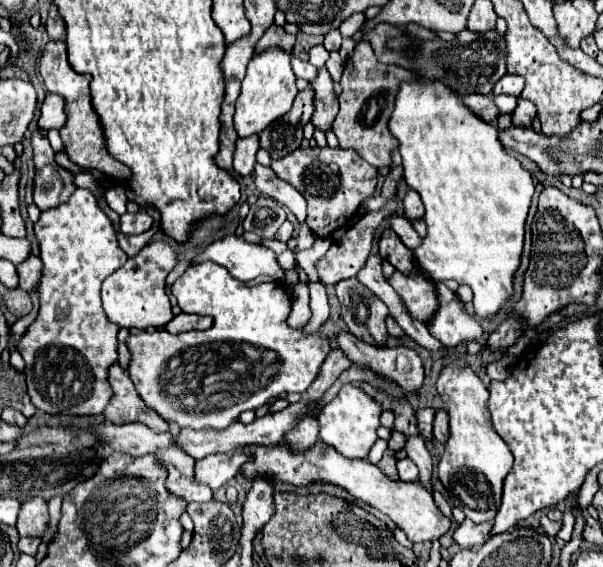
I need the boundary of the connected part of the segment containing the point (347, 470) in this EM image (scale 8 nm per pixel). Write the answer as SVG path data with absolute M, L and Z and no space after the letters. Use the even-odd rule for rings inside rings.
M318 439L306 451L294 451L288 443L276 445L244 445L242 453L254 455L254 459L246 461L240 469L244 479L268 479L270 483L288 483L296 487L310 487L314 483L328 483L342 487L354 499L378 509L388 515L396 527L400 527L412 543L424 543L438 539L450 529L450 519L442 515L432 499L432 491L428 491L420 481L394 481L390 479L378 465L372 465L364 459L348 459L338 453L332 445Z

